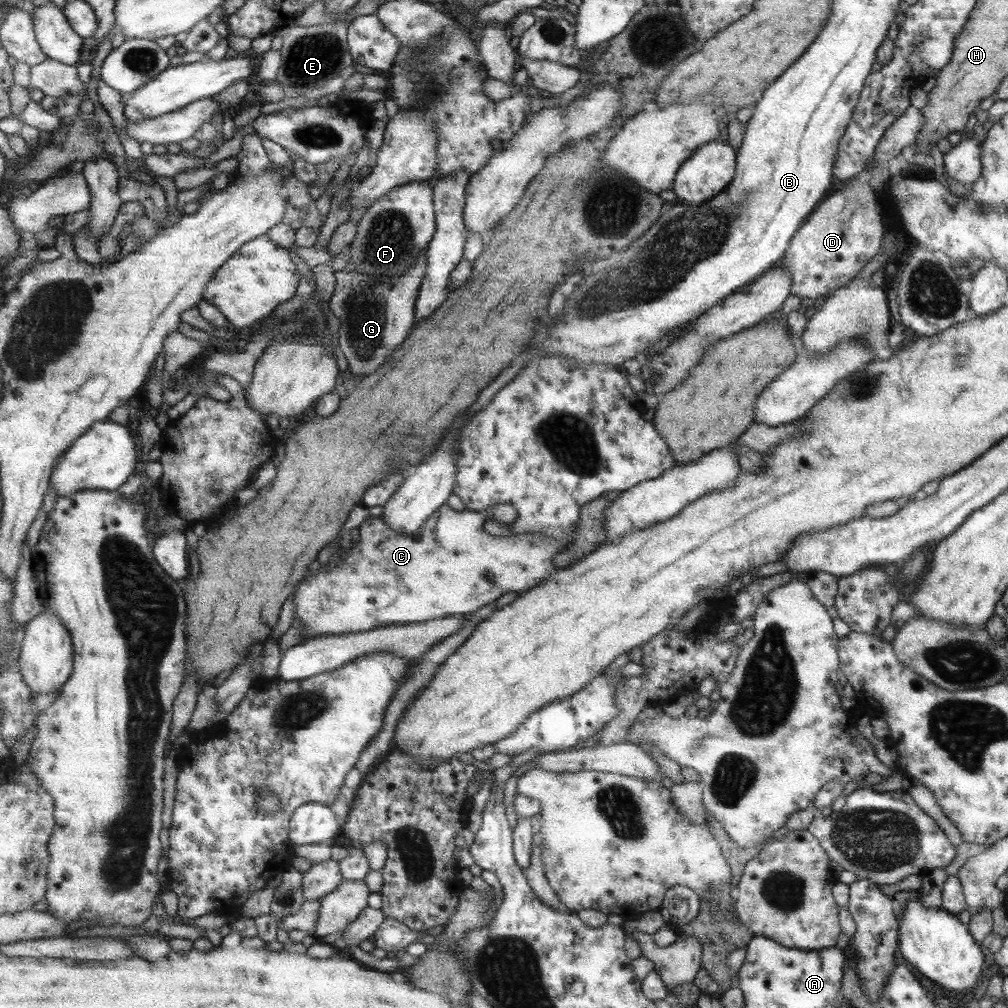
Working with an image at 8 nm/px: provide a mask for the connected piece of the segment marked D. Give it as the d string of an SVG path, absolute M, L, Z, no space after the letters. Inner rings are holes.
M909 107L884 132L875 148L875 159L868 164L867 171L861 171L848 179L847 184L839 185L834 193L817 205L817 210L809 215L805 224L801 224L801 229L789 240L788 250L779 265L785 272L789 272L789 296L808 298L819 303L827 293L855 279L859 270L866 268L879 253L885 231L873 186L887 175L889 160L898 155L902 148L914 144L922 124L918 109Z

